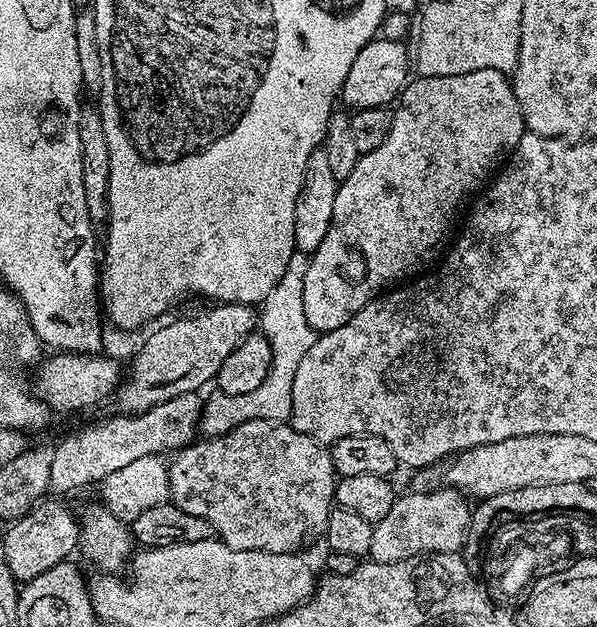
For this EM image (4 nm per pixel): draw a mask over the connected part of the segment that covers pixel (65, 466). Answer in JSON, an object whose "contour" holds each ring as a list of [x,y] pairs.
{"contour":[[[197,392],[180,394],[176,398],[168,398],[168,402],[160,402],[160,406],[152,406],[137,414],[114,414],[111,420],[90,424],[72,433],[53,449],[50,488],[58,492],[74,492],[89,484],[97,485],[108,474],[140,458],[173,454],[195,443],[200,432],[203,403],[203,397]]]}

